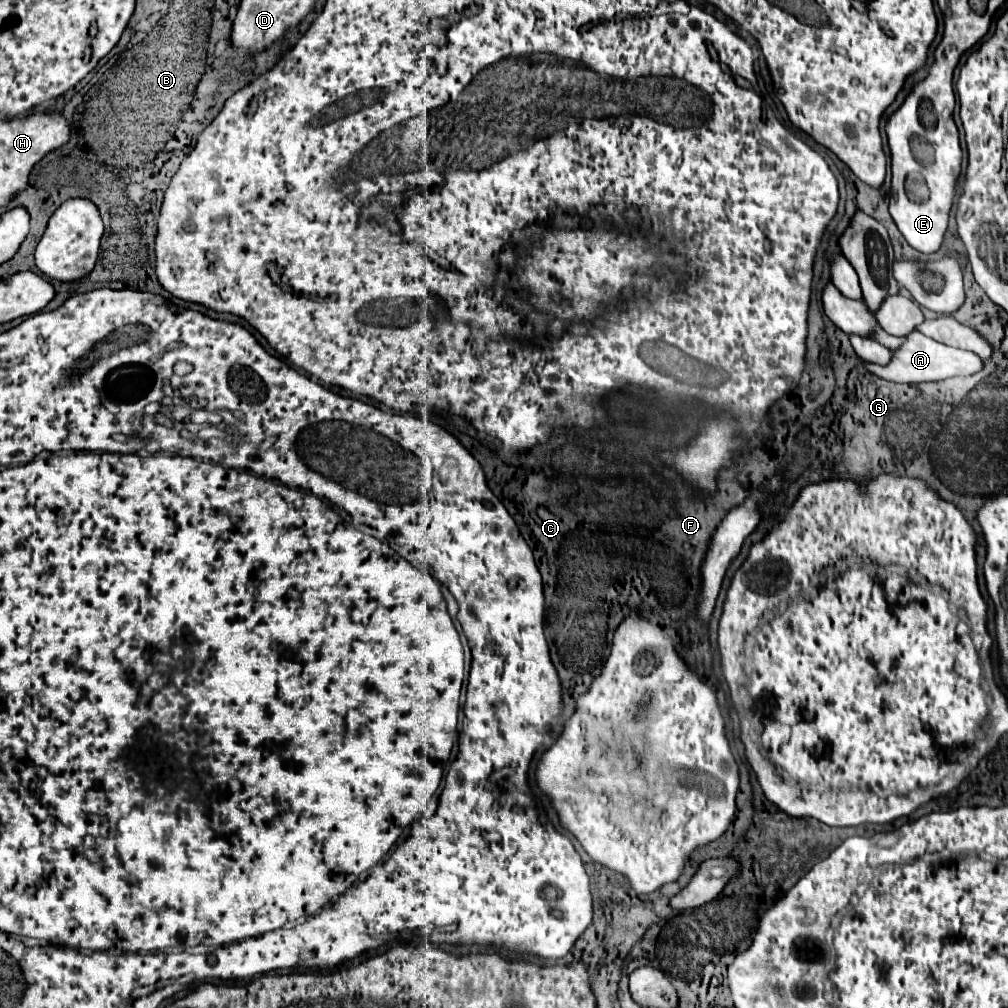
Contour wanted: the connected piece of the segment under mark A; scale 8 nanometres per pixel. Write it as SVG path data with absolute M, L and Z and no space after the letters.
M914 330L914 334L908 334L904 346L900 346L892 354L894 354L894 358L892 358L890 366L866 364L866 368L880 378L886 378L886 380L892 380L892 382L910 382L910 384L940 382L940 380L946 380L946 378L952 378L952 376L972 376L972 374L976 374L984 368L984 362L978 354L934 342L934 340L926 338L924 334L920 334L918 330Z

